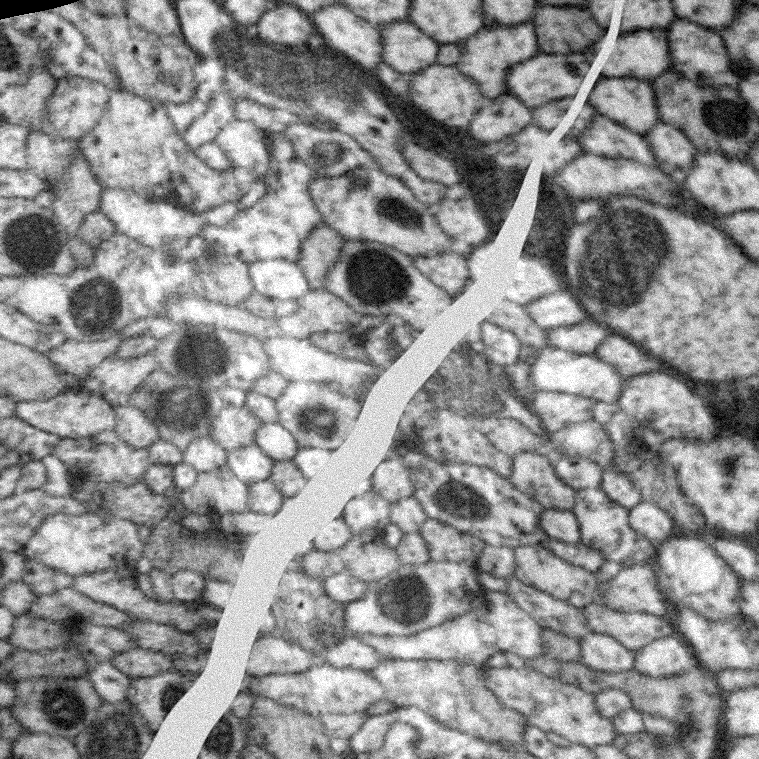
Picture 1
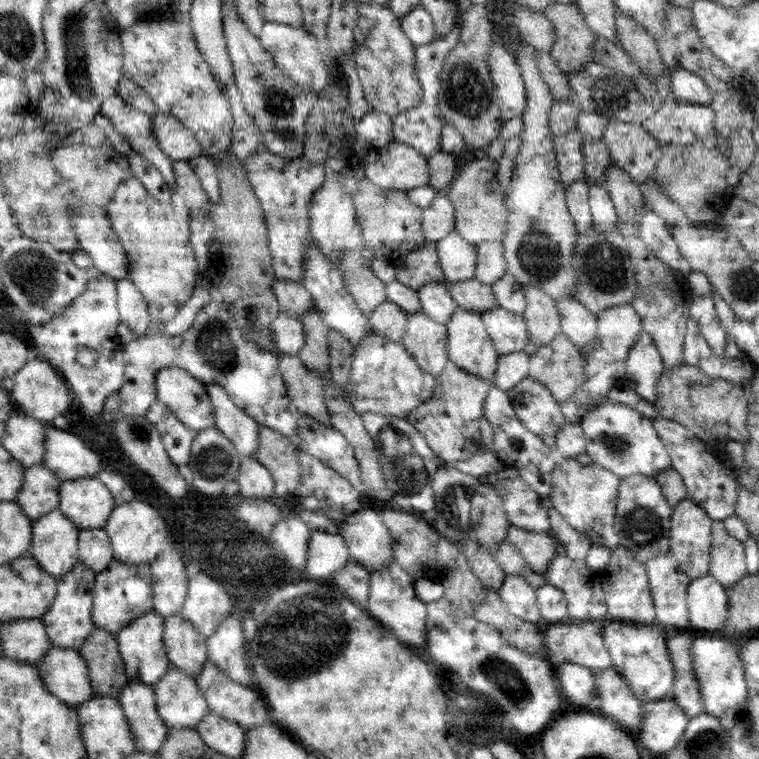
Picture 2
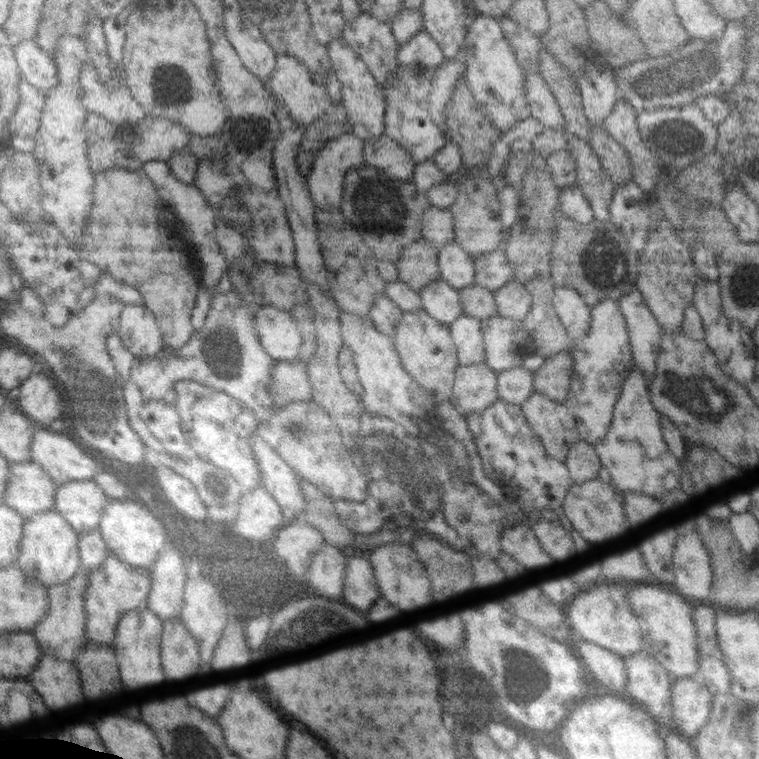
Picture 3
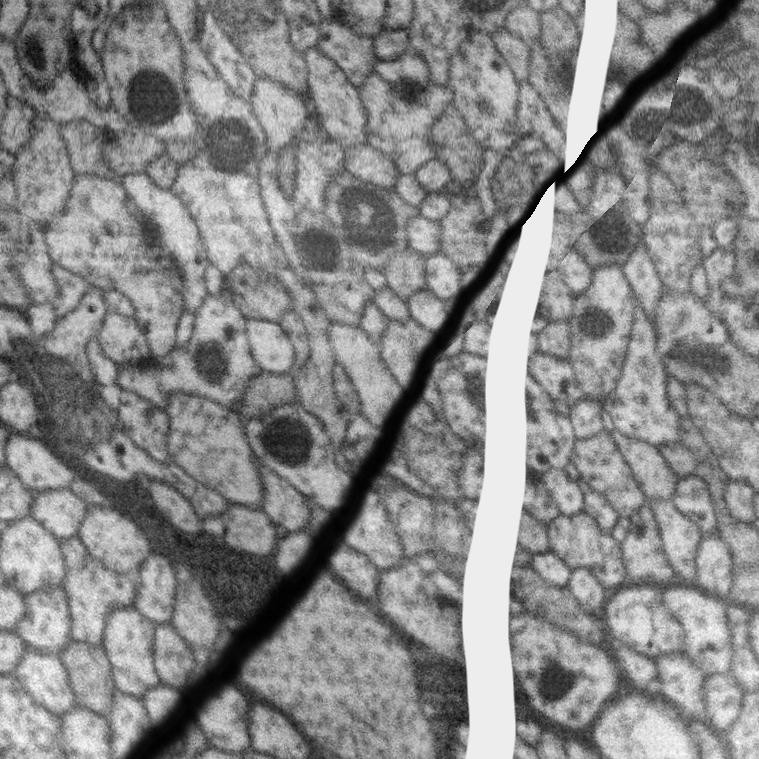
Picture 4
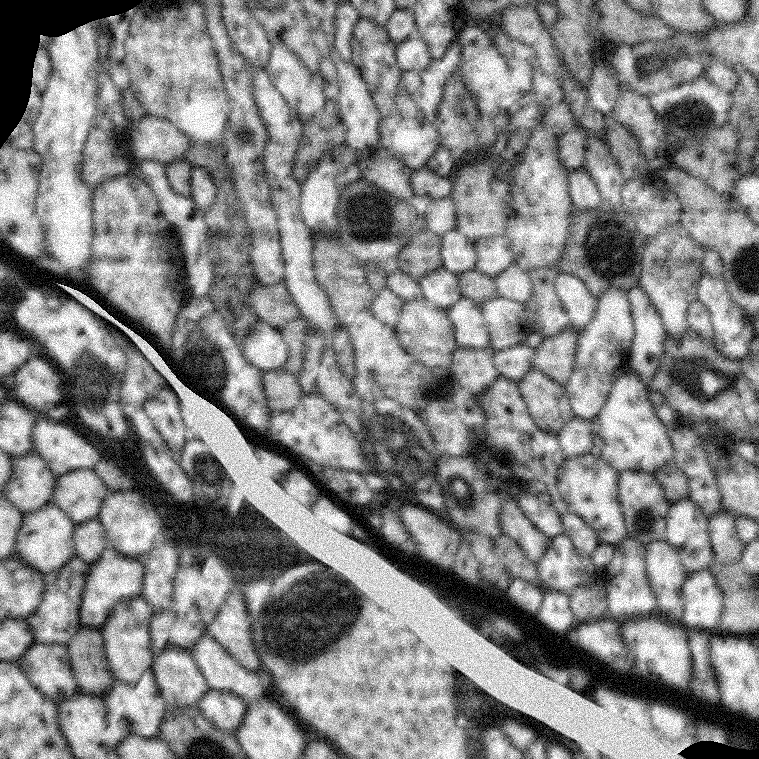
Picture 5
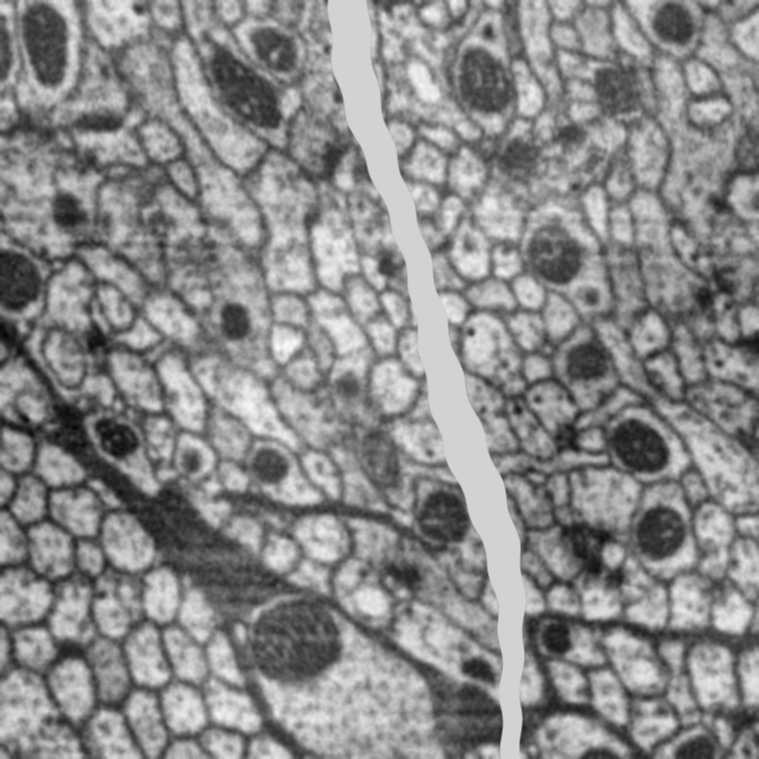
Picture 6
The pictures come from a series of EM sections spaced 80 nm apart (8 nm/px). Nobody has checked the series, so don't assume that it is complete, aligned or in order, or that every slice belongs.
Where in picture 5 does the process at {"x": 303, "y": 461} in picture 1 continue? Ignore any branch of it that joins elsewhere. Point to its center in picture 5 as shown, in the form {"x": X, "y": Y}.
{"x": 466, "y": 315}

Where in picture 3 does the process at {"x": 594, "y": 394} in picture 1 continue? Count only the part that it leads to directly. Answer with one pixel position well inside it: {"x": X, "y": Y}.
{"x": 403, "y": 579}

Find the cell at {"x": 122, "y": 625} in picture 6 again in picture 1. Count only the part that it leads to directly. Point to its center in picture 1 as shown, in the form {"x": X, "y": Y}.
{"x": 487, "y": 57}

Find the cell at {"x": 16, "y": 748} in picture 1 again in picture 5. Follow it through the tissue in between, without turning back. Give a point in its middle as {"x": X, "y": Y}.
{"x": 727, "y": 3}

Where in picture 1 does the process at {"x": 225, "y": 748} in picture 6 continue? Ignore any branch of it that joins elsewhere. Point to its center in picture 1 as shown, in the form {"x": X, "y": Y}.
{"x": 674, "y": 151}

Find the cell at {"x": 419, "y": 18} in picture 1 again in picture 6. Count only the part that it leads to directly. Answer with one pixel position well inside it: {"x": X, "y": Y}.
{"x": 52, "y": 550}

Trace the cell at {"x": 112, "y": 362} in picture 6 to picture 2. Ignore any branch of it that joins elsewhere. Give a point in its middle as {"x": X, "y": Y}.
{"x": 187, "y": 397}

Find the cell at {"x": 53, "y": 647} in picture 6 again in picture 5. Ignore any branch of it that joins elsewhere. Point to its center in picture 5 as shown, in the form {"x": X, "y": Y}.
{"x": 7, "y": 640}

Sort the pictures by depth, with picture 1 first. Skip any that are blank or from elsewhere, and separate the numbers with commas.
1, 4, 3, 5, 2, 6

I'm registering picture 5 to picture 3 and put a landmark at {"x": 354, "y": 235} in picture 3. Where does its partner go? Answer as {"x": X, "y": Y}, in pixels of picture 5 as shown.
{"x": 343, "y": 244}

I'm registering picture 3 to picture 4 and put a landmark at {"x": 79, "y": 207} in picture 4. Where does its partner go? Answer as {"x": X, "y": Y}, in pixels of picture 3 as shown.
{"x": 98, "y": 198}

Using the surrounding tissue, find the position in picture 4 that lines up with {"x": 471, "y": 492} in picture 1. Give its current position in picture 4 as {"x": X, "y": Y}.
{"x": 477, "y": 409}

